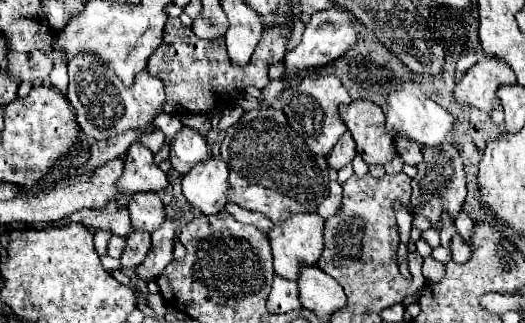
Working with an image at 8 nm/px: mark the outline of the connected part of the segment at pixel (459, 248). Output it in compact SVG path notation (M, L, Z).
M456 232L456 236L452 238L450 248L452 248L452 260L454 260L454 262L464 262L464 264L466 264L466 260L470 260L470 256L472 256L470 246L466 244L466 240L464 240L458 232Z

